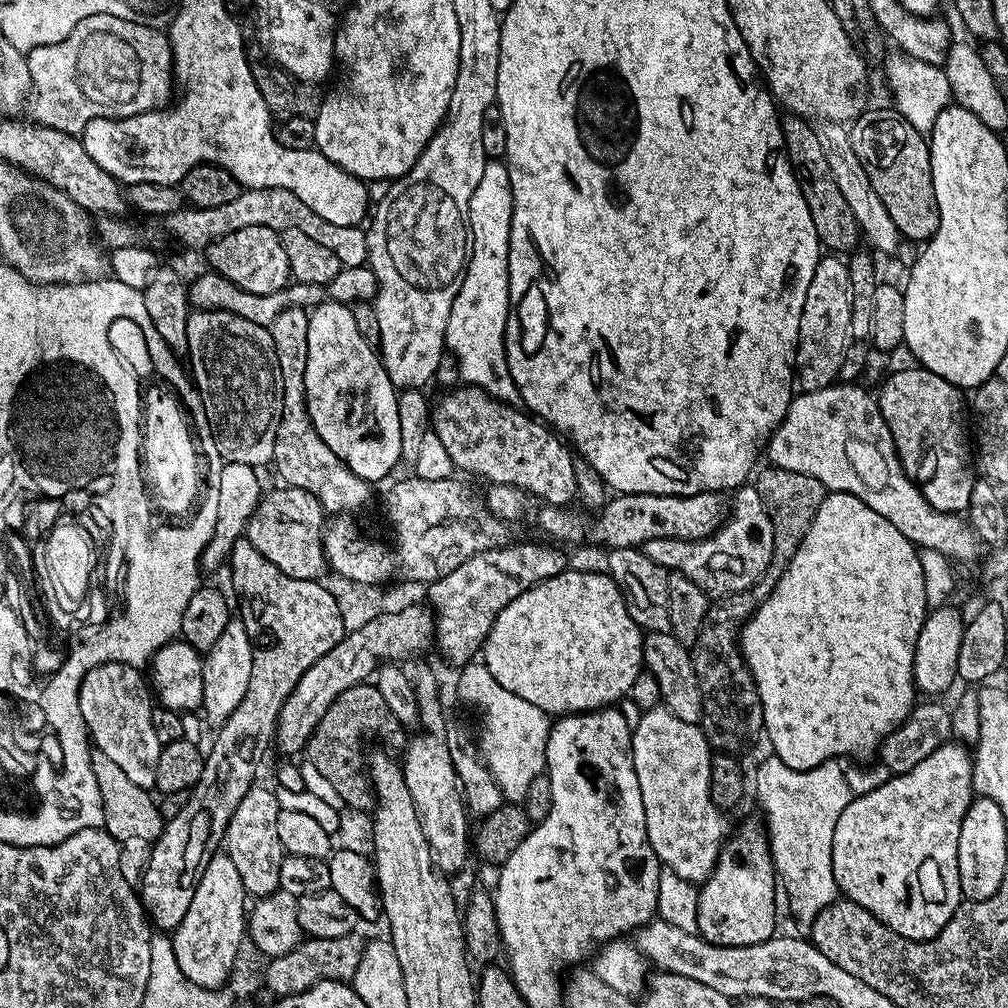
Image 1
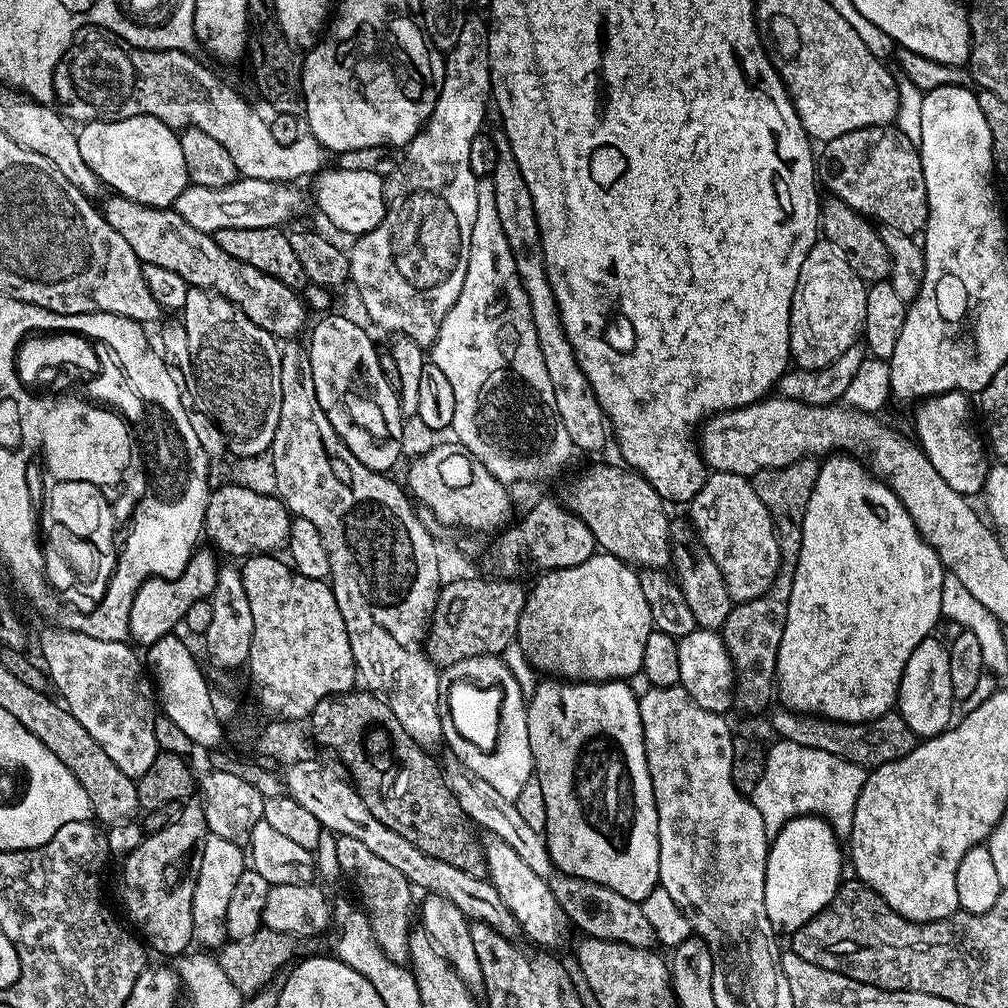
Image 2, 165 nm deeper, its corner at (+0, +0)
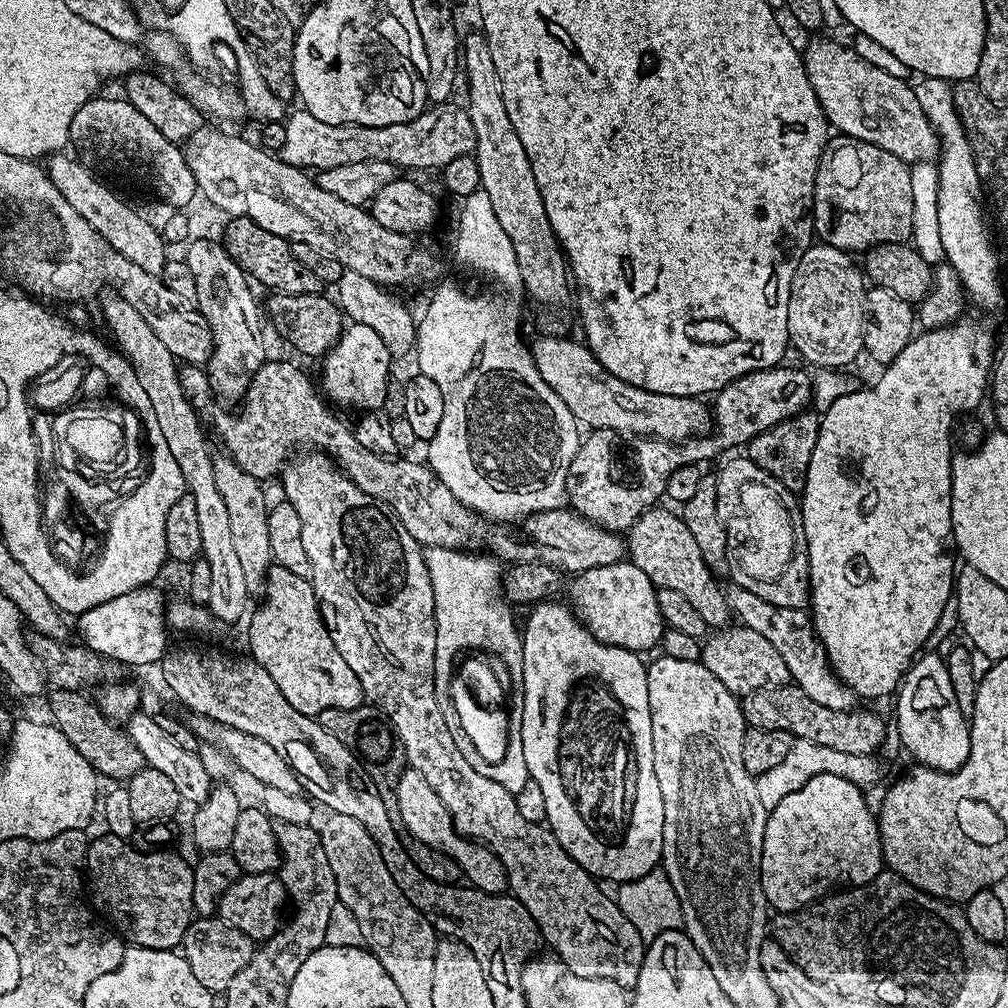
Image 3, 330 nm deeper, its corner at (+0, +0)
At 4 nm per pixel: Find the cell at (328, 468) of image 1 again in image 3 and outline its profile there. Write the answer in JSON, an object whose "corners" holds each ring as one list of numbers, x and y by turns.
{"corners":[[308,450,295,458,289,459,282,469,282,483,286,501,294,506,294,509,298,512,298,517,301,518,302,543,306,548,307,557,310,558,313,571,311,578,312,589,316,595,316,600,320,604,320,617,328,627,328,633,334,642,334,646,338,646,338,654,342,654,342,658,346,658,346,666,350,666,350,670,354,670,354,674,358,674,358,682,362,686,365,697,380,709,388,723,392,725,392,730,396,733,396,739,402,749,402,755,407,767,418,770,418,774,422,774,422,778,426,778,430,790,434,790,434,794,438,794,438,798,442,798,442,806,446,806,446,810,452,816,452,824,458,831,467,836,469,840,483,844,485,848,489,848,500,859,508,875,508,888,511,895,520,900,522,906,526,906,526,910,530,910,532,921,536,924,543,943,545,940,552,947,549,949,567,968,574,970,574,974,578,974,582,978,610,978,614,982,618,982,618,986,629,990,635,989,636,980,640,977,640,971,644,965,646,941,644,937,638,934,634,922,630,922,630,918,626,918,626,914,622,914,622,910,616,905,615,899,611,895,604,896,603,890,599,888,601,885,598,883,597,877,592,876,586,870,582,870,582,866,578,866,578,862,574,862,574,858,570,858,570,854,566,854,566,850,562,850,562,846,558,842,558,838,552,833,551,828,543,823,535,824,525,819,525,816,522,816,517,809,514,793,506,790,506,786,498,786,498,782,490,782,490,778,478,774,478,770,474,770,474,766,470,766,470,762,466,762,466,758,462,758,462,750,458,750,458,745,454,742,454,738,450,735,450,730,446,726,446,718,442,718,442,710,438,710,436,683,434,682,434,650,436,649,434,586,430,586,430,574,426,570,425,549,416,543,416,539,402,527,400,521,392,515,385,505,374,498,370,498,370,494,358,490,358,486,354,486,352,479,340,471,336,461,319,450]]}

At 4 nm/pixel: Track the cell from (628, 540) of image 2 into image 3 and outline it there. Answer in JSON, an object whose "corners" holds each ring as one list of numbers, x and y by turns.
{"corners":[[665,506,650,508,632,523,626,533,626,556,646,578,657,588,678,590,690,601,690,606,698,610,702,622,706,622,709,629,719,630,733,619,732,610,728,606,725,589,720,589,717,577,702,562,702,554,698,551,698,542,694,542,690,530,686,530,686,522,679,515,676,516]]}

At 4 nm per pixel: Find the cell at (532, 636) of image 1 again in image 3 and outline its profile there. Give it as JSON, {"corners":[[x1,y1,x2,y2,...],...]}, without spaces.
{"corners":[[630,562,586,570,573,575,570,607,576,619,594,634,596,640,613,644,637,654,645,654,659,645,666,625,658,608,656,585]]}

